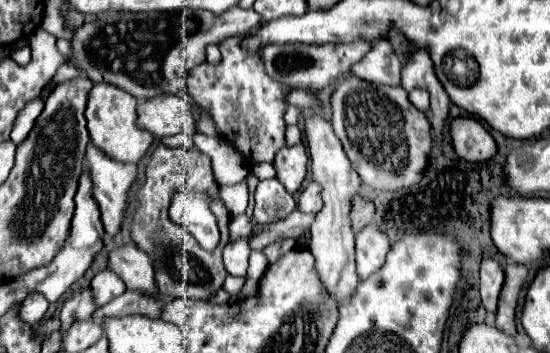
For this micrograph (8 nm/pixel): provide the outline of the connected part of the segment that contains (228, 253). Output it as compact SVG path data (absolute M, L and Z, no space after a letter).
M239 238L235 242L229 242L223 250L223 262L231 276L243 276L247 270L249 260L249 238Z

